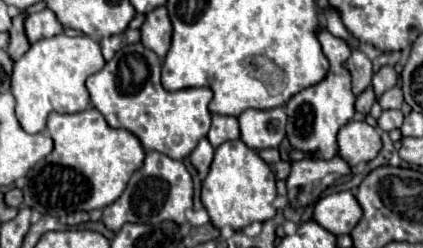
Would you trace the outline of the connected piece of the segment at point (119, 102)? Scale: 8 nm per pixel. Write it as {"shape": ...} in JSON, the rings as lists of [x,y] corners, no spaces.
{"shape":[[[142,43],[136,45],[126,45],[120,49],[114,59],[110,59],[102,71],[94,73],[88,81],[86,87],[92,97],[92,105],[106,117],[106,121],[112,127],[118,129],[128,129],[132,131],[144,145],[146,151],[158,151],[162,155],[168,155],[172,159],[184,159],[188,157],[198,141],[208,135],[210,129],[210,111],[208,103],[212,99],[212,89],[208,87],[192,87],[192,89],[180,89],[180,91],[166,91],[160,85],[160,57],[154,51],[148,51]]]}

